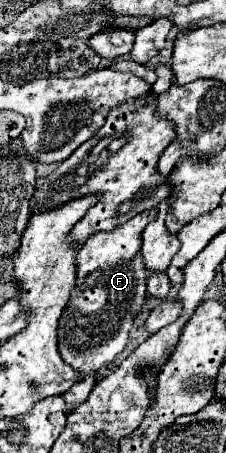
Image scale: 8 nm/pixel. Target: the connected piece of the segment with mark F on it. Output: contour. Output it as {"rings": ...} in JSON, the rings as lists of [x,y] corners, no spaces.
{"rings":[[[144,210],[142,214],[110,232],[98,232],[90,236],[76,254],[76,288],[72,290],[68,306],[64,308],[58,322],[58,350],[62,360],[78,370],[82,378],[62,394],[66,412],[76,408],[90,396],[96,384],[98,370],[110,364],[128,342],[128,332],[146,300],[148,272],[140,254],[140,234],[154,218],[156,210]]]}

